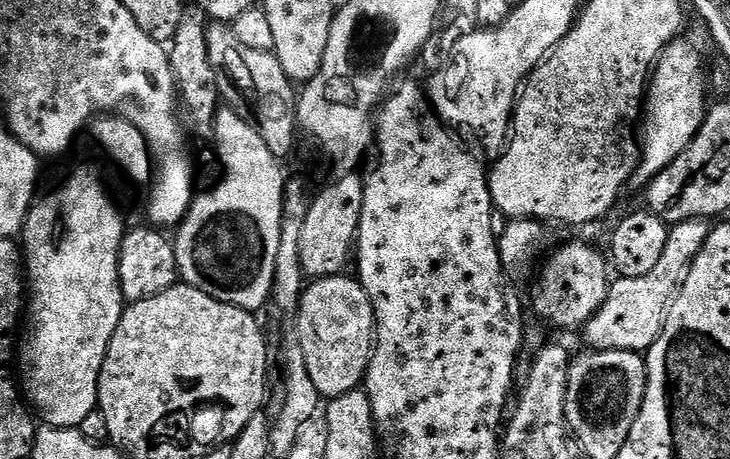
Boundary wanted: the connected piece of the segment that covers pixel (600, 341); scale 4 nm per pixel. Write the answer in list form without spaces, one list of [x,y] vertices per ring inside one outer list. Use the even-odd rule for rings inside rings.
[[[704,218],[671,225],[666,238],[666,250],[662,250],[662,259],[658,266],[654,266],[654,270],[650,270],[650,274],[642,278],[622,276],[611,281],[606,302],[602,302],[598,314],[594,314],[594,318],[590,318],[590,322],[582,329],[583,347],[594,352],[622,350],[647,353],[648,348],[654,346],[658,334],[662,334],[668,307],[676,299],[676,293],[688,276],[698,250],[702,250],[709,231],[709,221]]]

